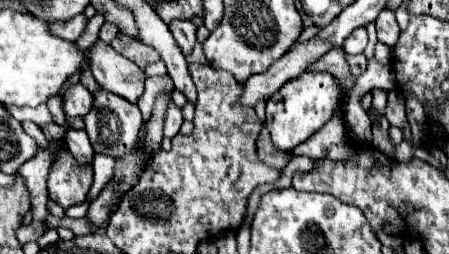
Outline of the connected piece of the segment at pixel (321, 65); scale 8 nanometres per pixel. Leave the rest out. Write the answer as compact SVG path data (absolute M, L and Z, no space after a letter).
M332 49L328 51L324 57L320 57L314 65L308 67L310 71L316 69L316 71L328 71L332 75L336 75L340 79L340 83L344 83L344 89L350 91L356 83L356 79L350 77L350 69L348 69L348 63L346 63L346 53L342 49Z

